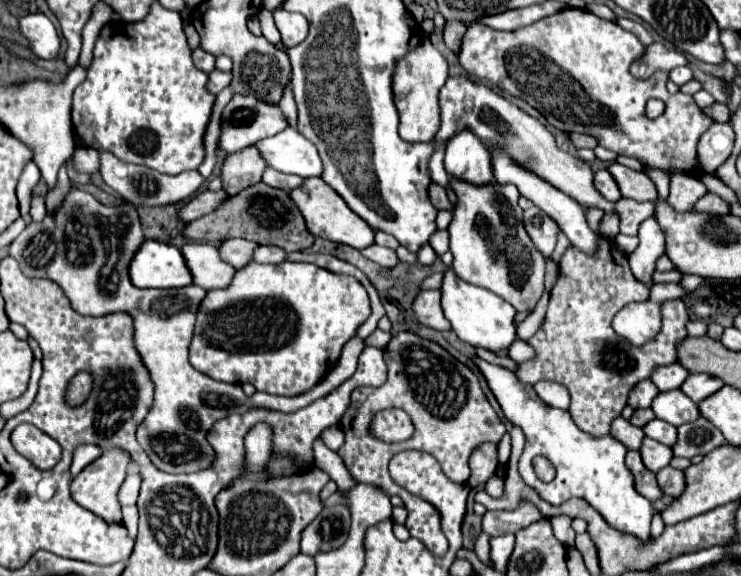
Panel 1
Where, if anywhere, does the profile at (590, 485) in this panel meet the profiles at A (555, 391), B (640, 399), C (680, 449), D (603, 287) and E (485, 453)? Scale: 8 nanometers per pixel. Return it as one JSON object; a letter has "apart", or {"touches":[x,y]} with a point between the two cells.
{"A":{"touches":[546,401]},"B":"apart","C":"apart","D":{"touches":[583,430]},"E":"apart"}

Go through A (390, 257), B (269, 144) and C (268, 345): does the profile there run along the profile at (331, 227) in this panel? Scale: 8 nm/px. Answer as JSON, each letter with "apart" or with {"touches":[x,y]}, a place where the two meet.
{"A":{"touches":[367,246]},"B":{"touches":[312,176]},"C":"apart"}

